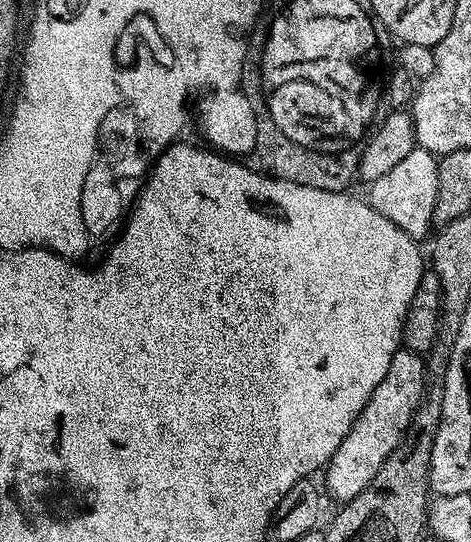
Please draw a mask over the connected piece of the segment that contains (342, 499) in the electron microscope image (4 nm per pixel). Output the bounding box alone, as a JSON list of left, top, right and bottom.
[323,349,424,505]

